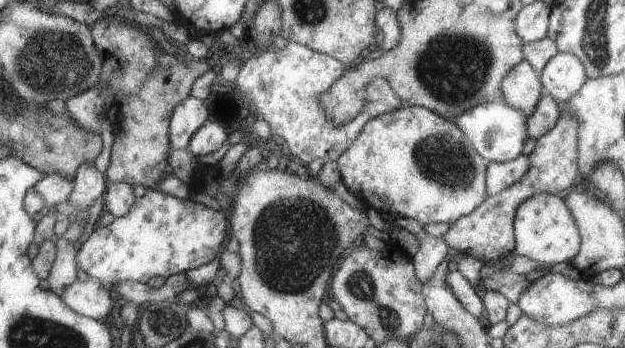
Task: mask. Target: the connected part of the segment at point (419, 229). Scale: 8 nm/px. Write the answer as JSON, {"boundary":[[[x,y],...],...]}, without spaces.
{"boundary":[[[395,217],[396,225],[407,229],[416,236],[421,246],[419,251],[411,257],[414,262],[414,270],[418,272],[418,279],[423,283],[429,281],[436,272],[437,266],[449,258],[447,251],[449,246],[444,239],[428,234],[421,224],[411,218]]]}

